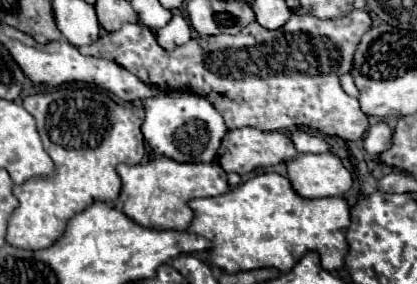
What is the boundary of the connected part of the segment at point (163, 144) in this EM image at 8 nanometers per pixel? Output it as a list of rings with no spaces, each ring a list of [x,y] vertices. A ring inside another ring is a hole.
[[[201,95],[187,97],[149,97],[145,99],[143,137],[149,147],[167,159],[177,163],[209,163],[215,159],[227,125],[219,111]]]

